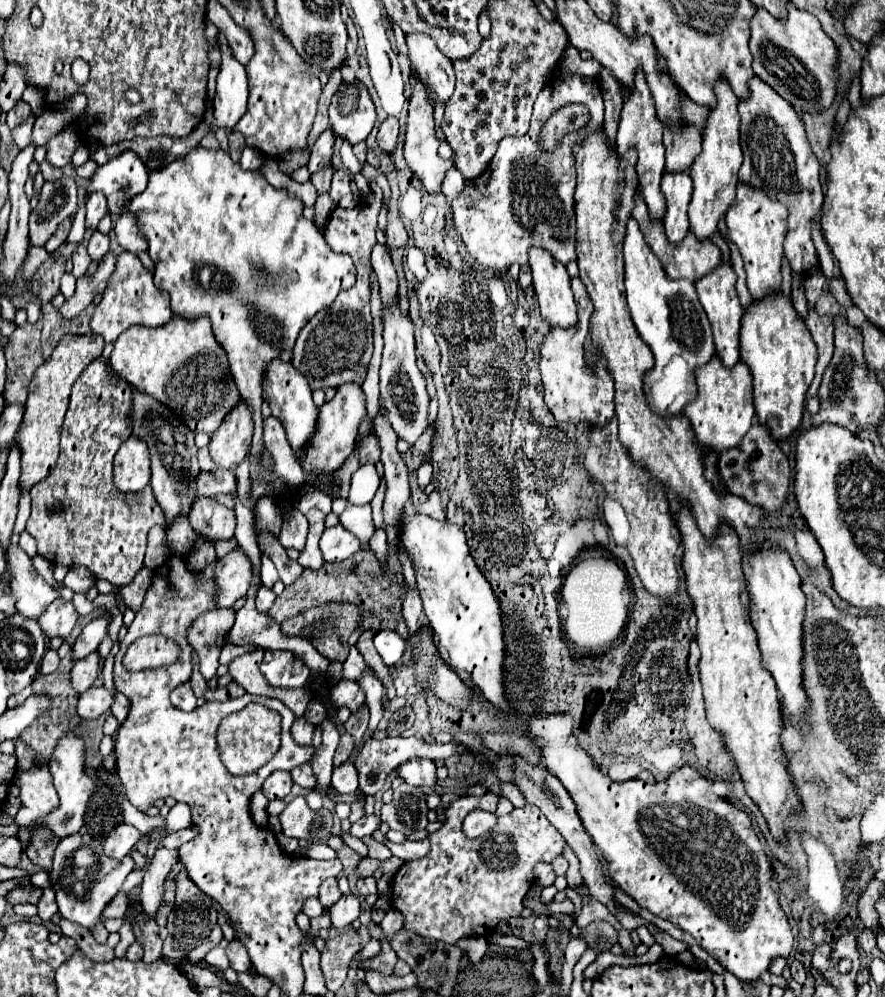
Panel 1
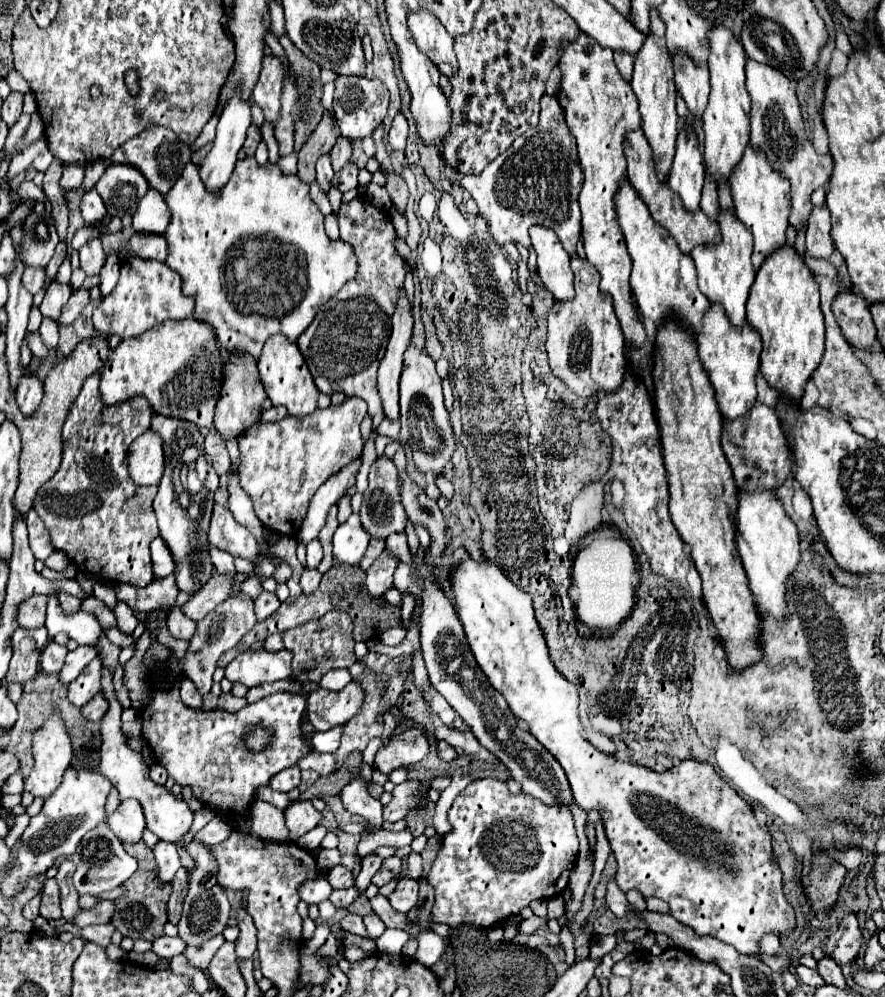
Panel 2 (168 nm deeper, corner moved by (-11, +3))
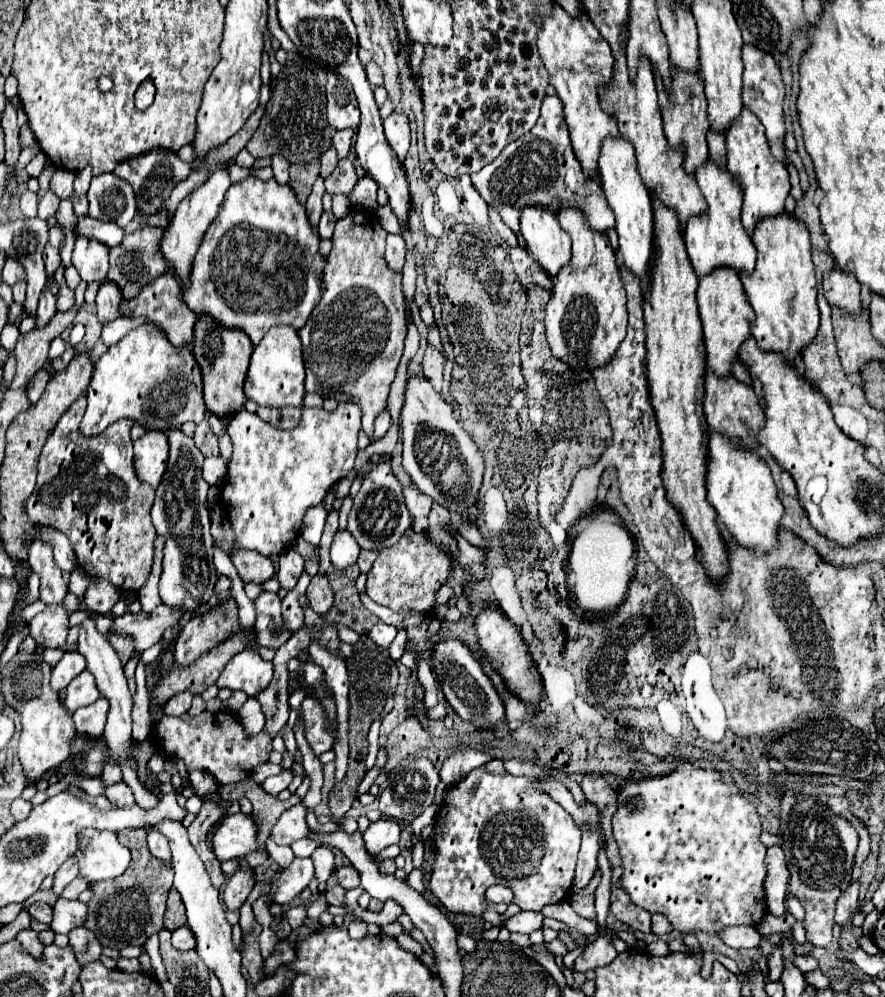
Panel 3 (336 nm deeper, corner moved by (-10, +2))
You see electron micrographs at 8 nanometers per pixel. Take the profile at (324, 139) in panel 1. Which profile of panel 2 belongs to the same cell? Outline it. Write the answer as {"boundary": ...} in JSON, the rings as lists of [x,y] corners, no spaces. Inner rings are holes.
{"boundary":[[[325,154],[323,158],[319,158],[319,162],[317,162],[317,184],[321,186],[321,190],[323,192],[329,192],[329,188],[331,188],[331,178],[333,178],[333,168],[331,168],[331,158],[329,158],[329,154]]]}

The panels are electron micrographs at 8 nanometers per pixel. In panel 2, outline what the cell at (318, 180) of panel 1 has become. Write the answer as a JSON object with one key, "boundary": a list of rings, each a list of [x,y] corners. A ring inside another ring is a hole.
{"boundary":[[[339,136],[333,150],[331,150],[331,162],[333,162],[333,170],[341,170],[351,158],[351,140]]]}

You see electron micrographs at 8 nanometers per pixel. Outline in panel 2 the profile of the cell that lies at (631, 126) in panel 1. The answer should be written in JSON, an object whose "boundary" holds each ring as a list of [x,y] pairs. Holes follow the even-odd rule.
{"boundary":[[[651,8],[651,26],[647,32],[647,38],[643,46],[639,48],[639,54],[635,54],[635,68],[631,76],[631,88],[639,100],[639,112],[641,112],[641,128],[653,148],[655,164],[659,172],[659,180],[663,182],[667,178],[667,170],[671,168],[671,158],[675,152],[675,140],[679,134],[679,120],[675,110],[675,82],[673,82],[673,70],[671,70],[671,56],[665,48],[665,24],[659,18],[659,12]]]}

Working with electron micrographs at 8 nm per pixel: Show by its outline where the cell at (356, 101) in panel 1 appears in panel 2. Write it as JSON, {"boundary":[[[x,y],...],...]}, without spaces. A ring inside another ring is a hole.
{"boundary":[[[337,76],[335,80],[335,94],[333,94],[333,112],[341,136],[347,138],[365,138],[383,122],[387,116],[389,106],[389,90],[381,80],[367,80],[367,78],[351,78],[351,76]]]}

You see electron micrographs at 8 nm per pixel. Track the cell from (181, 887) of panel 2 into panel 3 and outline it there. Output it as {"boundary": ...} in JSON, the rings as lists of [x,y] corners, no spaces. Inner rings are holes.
{"boundary":[[[172,887],[170,897],[168,897],[168,909],[164,915],[164,927],[168,931],[176,931],[182,925],[186,925],[186,911],[182,907],[182,899],[178,897],[178,891],[174,891]]]}

